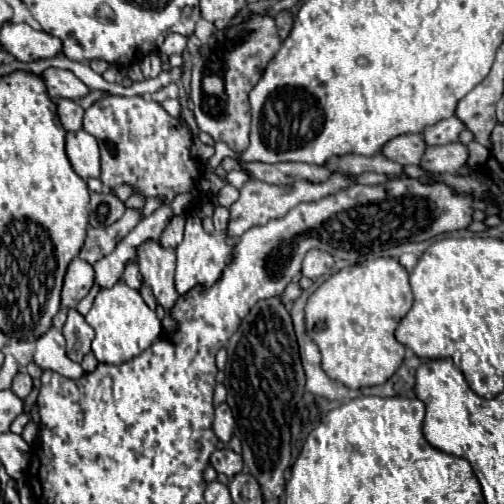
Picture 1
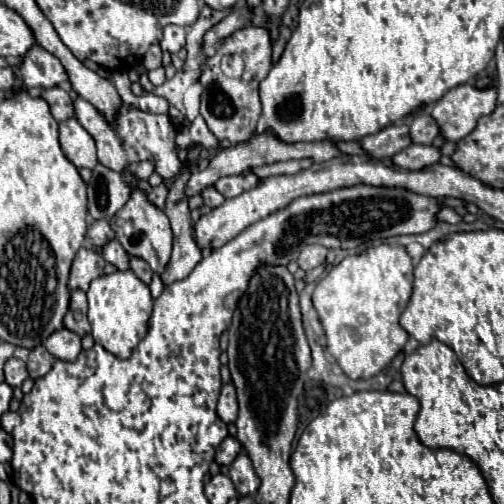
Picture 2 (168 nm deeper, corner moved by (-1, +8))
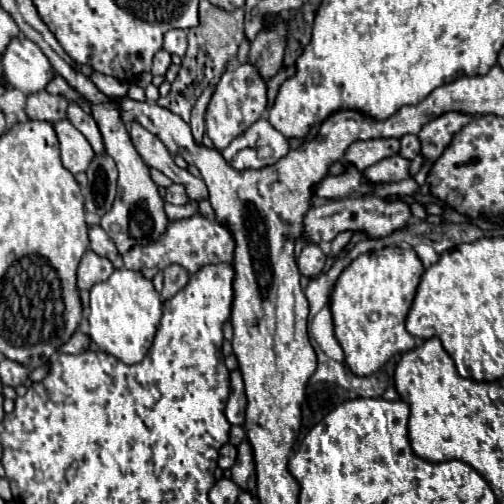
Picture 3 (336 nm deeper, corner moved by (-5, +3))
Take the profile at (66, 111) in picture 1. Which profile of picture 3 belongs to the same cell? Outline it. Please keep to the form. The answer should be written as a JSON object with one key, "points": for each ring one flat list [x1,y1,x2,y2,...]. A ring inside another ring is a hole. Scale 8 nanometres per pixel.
{"points":[[39,91,39,93,31,93,27,95,27,103,25,103,25,113,29,119,33,121,49,121,49,123,57,123,61,119,65,119,65,111,67,111,67,99,61,95,51,95,47,91]]}

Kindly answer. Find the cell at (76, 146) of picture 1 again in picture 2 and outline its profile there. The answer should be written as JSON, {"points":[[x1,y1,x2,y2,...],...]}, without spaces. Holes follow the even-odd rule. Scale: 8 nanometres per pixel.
{"points":[[75,118,59,122,59,142,65,156,77,168,95,168,95,164,99,164,95,156,95,140,91,140,91,134]]}

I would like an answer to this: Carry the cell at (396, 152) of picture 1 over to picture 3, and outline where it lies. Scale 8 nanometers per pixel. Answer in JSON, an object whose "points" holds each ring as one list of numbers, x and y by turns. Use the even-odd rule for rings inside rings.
{"points":[[369,139,355,141,345,151,345,161,355,165,357,169,367,169,379,163,385,157,391,157,399,151,399,139]]}

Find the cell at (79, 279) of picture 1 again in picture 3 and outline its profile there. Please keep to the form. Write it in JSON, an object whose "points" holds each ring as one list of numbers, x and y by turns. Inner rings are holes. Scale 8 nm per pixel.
{"points":[[91,249,83,255,79,271,77,271,77,287,91,289,95,283,105,281,113,273,113,265,107,257,99,257]]}

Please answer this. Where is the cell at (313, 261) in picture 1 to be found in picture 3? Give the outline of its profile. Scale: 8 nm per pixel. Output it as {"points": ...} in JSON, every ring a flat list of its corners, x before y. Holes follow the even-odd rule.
{"points":[[311,243,311,245,307,245,307,247,301,251,301,255,299,255,299,259,297,259,299,273,311,279,311,277,315,277,315,275,319,275,319,273,323,271,325,261,327,261,327,257,323,255,323,251,321,251,315,243]]}

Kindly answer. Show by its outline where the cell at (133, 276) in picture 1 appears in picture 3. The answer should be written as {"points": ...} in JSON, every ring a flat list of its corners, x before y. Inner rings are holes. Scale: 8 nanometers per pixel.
{"points":[[91,225,89,227,89,241,91,241,91,249,101,255,101,257,107,257,107,259,115,259,117,257,117,247,115,243,111,241,111,237,99,227,99,225]]}

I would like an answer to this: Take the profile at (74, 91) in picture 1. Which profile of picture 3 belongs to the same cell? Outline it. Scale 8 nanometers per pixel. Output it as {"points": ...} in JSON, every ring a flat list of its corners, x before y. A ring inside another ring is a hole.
{"points":[[17,35,9,41,1,55,7,81,25,95,45,89,53,79,53,69,43,51,25,35]]}

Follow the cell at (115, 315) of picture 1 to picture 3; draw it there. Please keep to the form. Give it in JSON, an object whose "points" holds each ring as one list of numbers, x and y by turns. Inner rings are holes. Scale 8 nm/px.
{"points":[[115,269,107,281,95,283,91,287,91,313,87,319,89,337,99,345,101,351,121,359,123,363,139,363,147,355,147,349,151,349,151,341,161,317,161,307,161,297,155,291,151,279,131,269]]}

